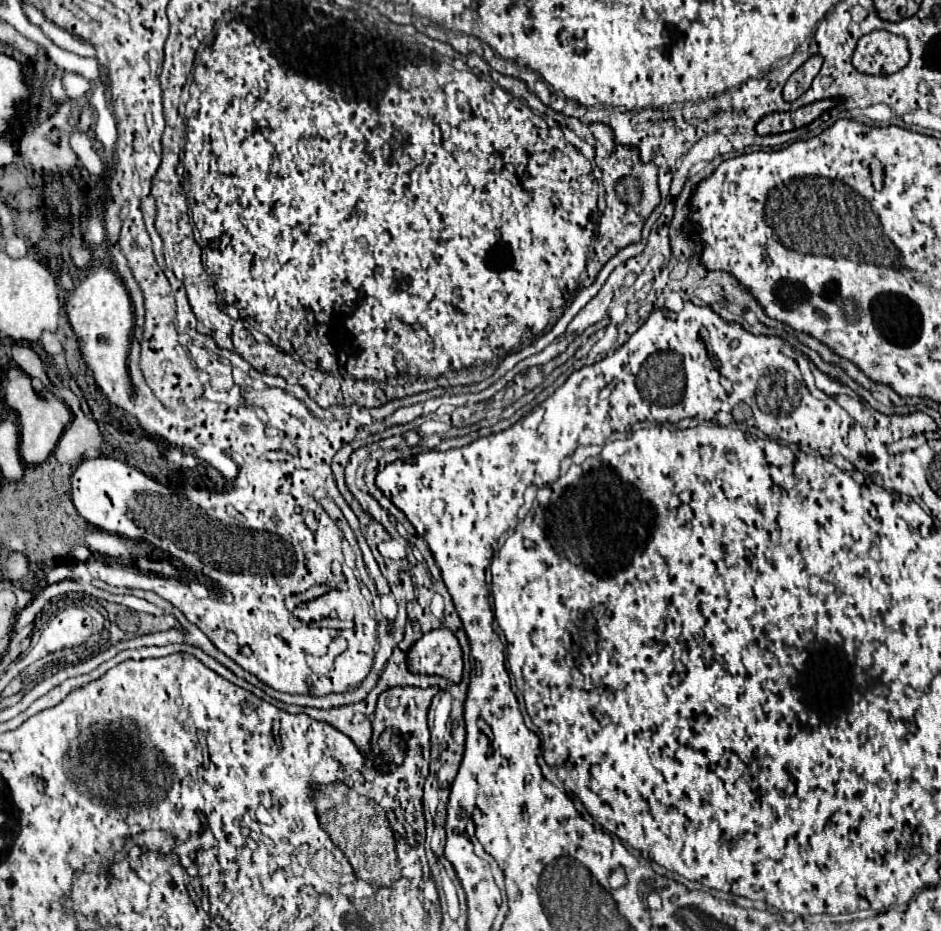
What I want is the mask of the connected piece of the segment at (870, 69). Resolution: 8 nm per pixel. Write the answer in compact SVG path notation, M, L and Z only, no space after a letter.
M889 31L863 35L853 53L853 67L867 75L891 75L909 63L907 41Z

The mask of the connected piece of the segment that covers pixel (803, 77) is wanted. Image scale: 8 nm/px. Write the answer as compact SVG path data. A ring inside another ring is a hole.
M813 55L807 63L803 63L803 65L789 77L789 81L785 83L785 87L783 87L783 99L785 99L787 103L797 101L797 99L811 87L811 83L813 83L813 79L817 77L821 65L823 65L823 57L821 57L821 55Z

